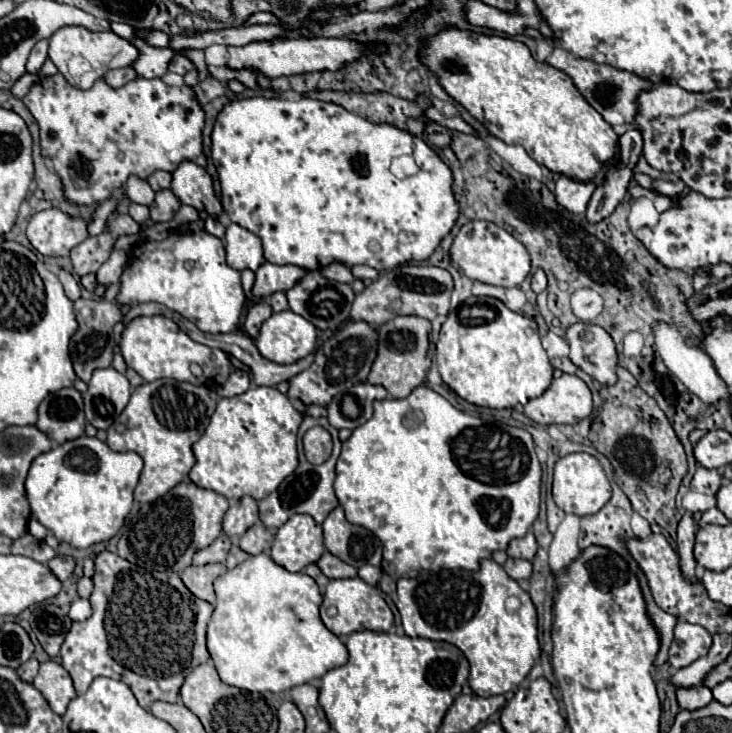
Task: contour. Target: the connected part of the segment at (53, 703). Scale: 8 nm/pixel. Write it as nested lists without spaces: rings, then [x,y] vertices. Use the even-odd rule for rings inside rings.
[[[55,660],[41,664],[41,670],[35,676],[33,686],[45,696],[51,710],[59,716],[65,714],[67,704],[77,696],[69,672]]]

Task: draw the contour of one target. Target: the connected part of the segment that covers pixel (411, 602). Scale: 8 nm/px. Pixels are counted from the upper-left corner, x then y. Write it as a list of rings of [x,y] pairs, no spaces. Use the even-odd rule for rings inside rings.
[[[491,558],[481,560],[481,566],[477,572],[473,570],[441,570],[441,572],[429,572],[421,570],[415,578],[399,578],[397,582],[397,610],[401,614],[403,628],[407,636],[419,636],[429,640],[443,640],[455,644],[465,658],[471,664],[469,674],[469,686],[477,696],[495,696],[505,694],[509,690],[515,690],[533,668],[535,660],[539,658],[539,642],[537,642],[537,612],[529,598],[529,594]],[[509,596],[517,596],[521,600],[521,608],[517,612],[509,612],[505,608],[505,600]]]

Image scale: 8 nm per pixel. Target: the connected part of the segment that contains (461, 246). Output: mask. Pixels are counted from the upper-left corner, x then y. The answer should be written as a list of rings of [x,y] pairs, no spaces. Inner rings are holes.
[[[471,220],[461,226],[451,246],[451,260],[467,278],[505,288],[519,286],[531,274],[531,258],[527,248],[507,230],[487,220]]]

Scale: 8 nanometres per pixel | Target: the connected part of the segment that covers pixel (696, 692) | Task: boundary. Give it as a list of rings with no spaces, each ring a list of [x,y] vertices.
[[[693,686],[693,688],[679,688],[677,702],[685,710],[697,710],[707,706],[713,700],[713,694],[707,686]]]

